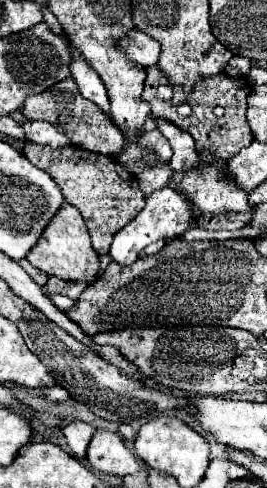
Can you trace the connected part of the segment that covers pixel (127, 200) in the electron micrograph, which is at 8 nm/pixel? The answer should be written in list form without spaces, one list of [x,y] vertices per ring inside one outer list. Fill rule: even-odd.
[[[33,142],[25,144],[23,154],[37,168],[53,176],[65,200],[79,208],[87,224],[87,230],[91,234],[93,250],[99,254],[109,252],[111,238],[125,224],[129,224],[145,206],[145,196],[137,186],[137,178],[125,168],[121,168],[121,164],[113,156],[101,156],[101,154],[89,154],[89,152],[81,152],[81,156],[75,156],[77,150],[73,146],[65,148],[61,154],[61,150],[53,150],[49,146],[37,146]]]

